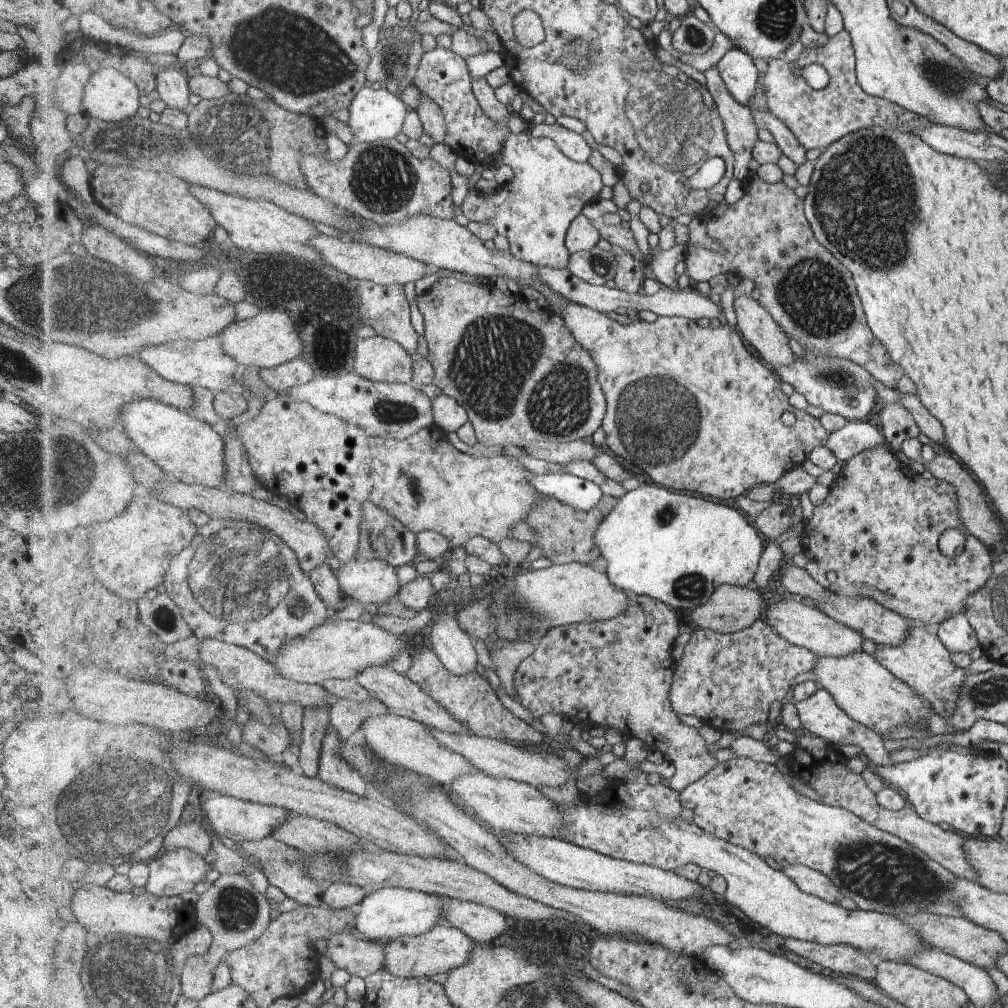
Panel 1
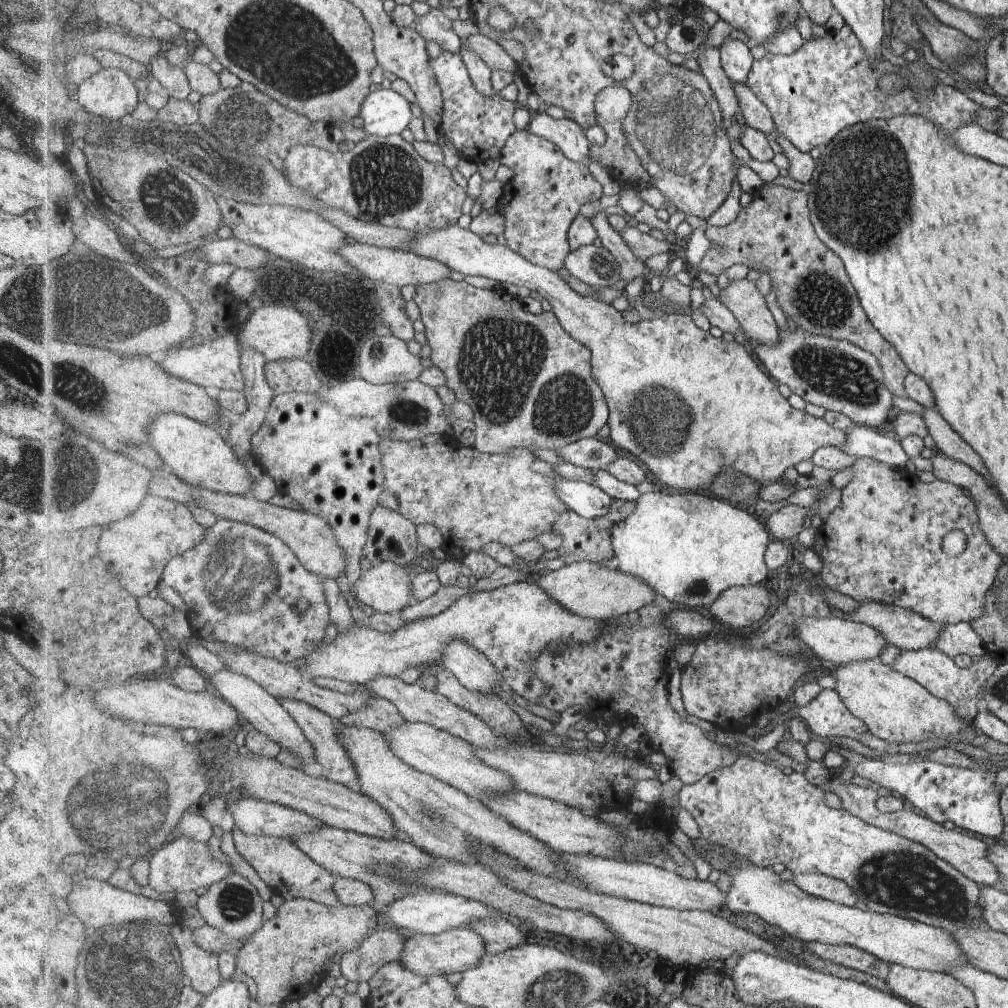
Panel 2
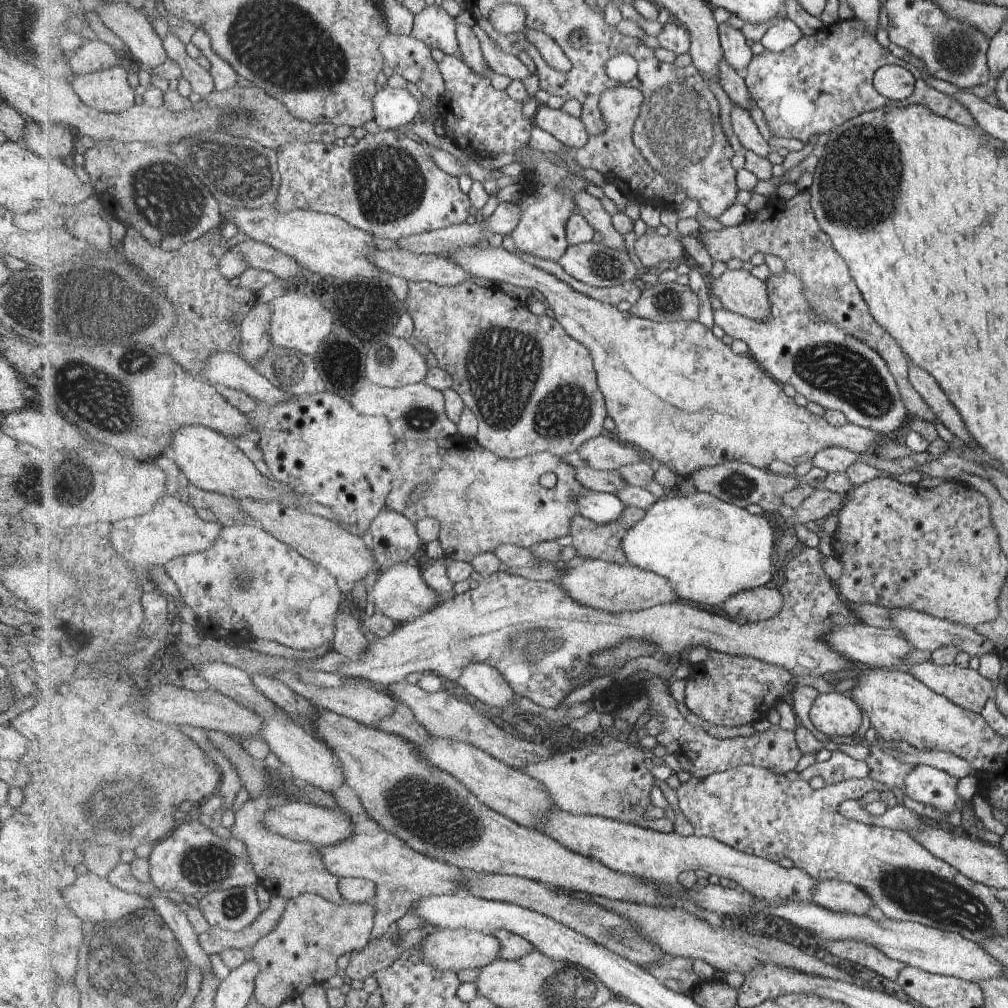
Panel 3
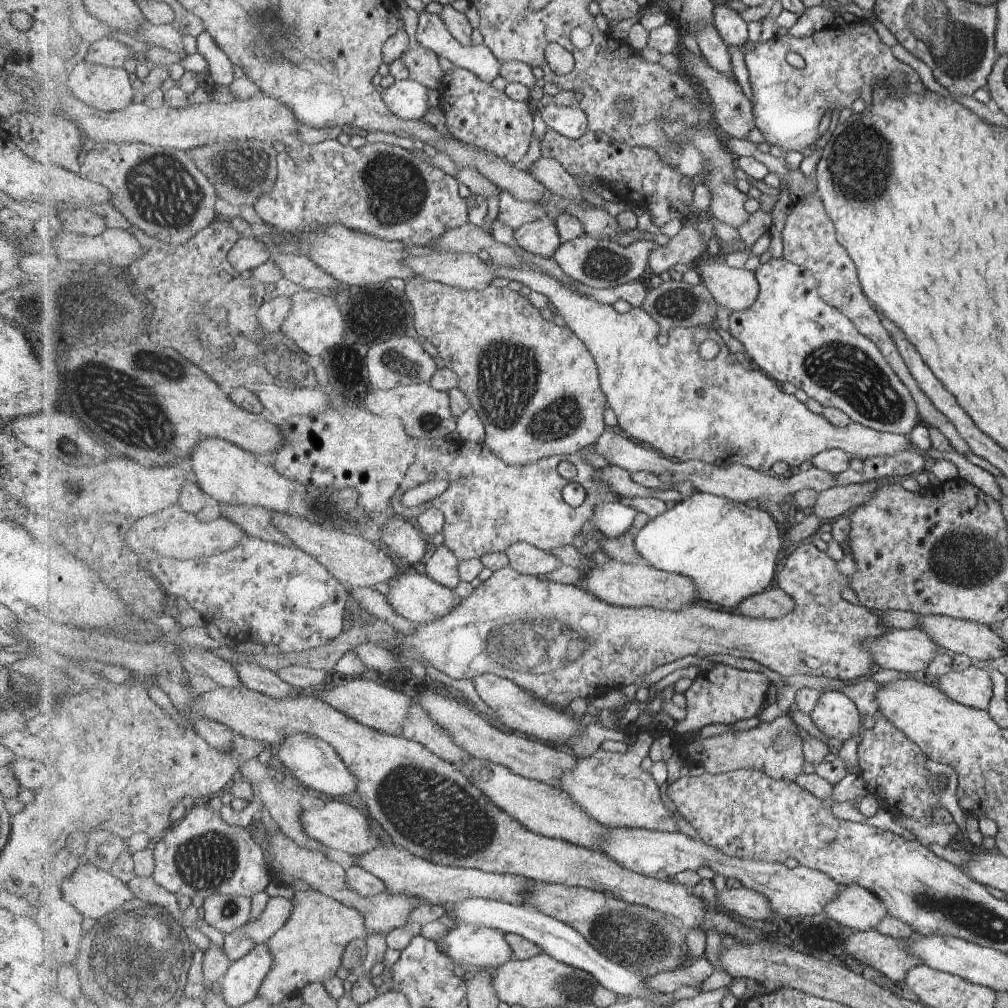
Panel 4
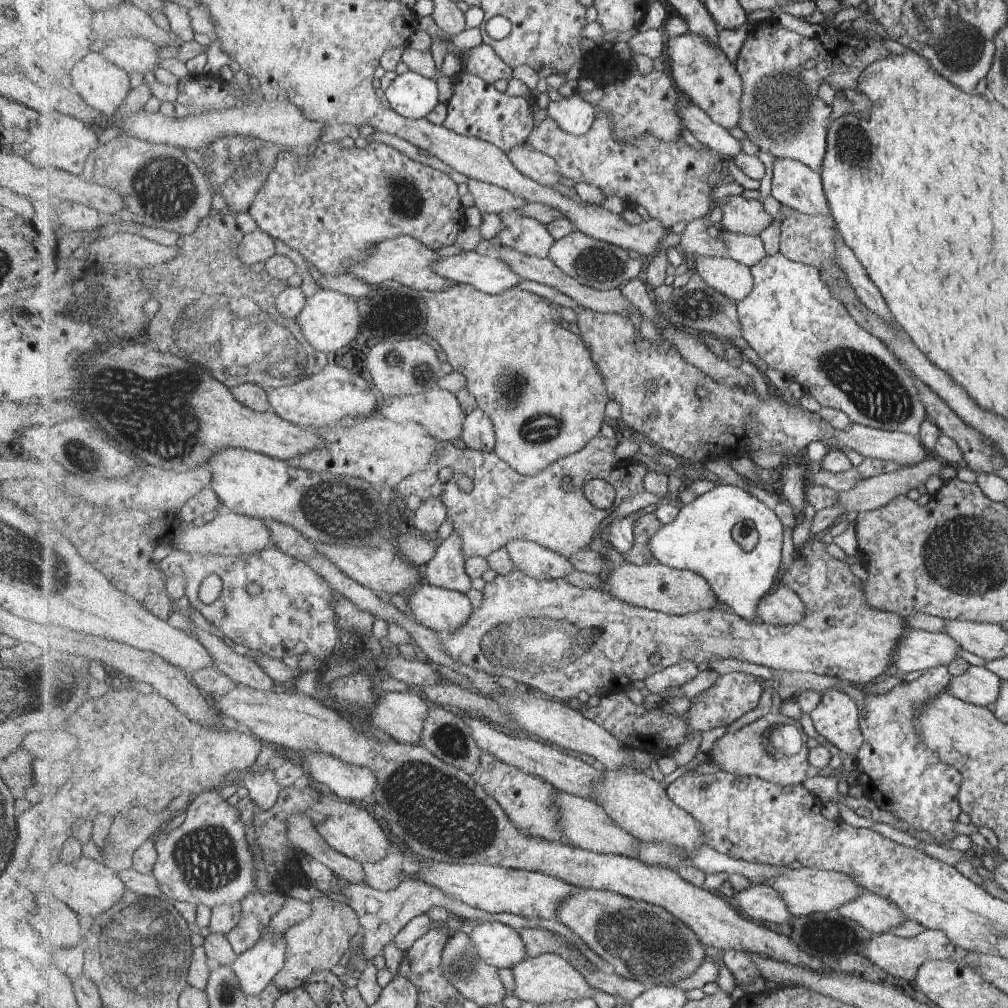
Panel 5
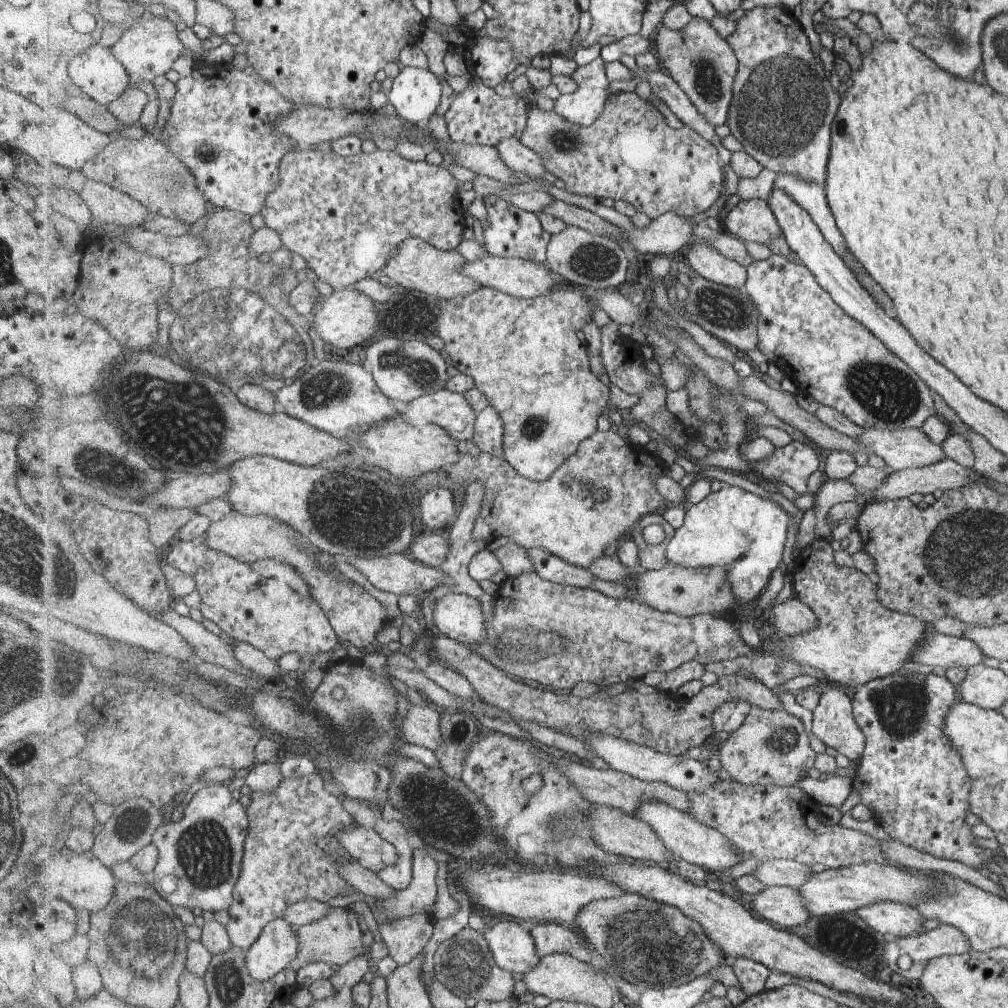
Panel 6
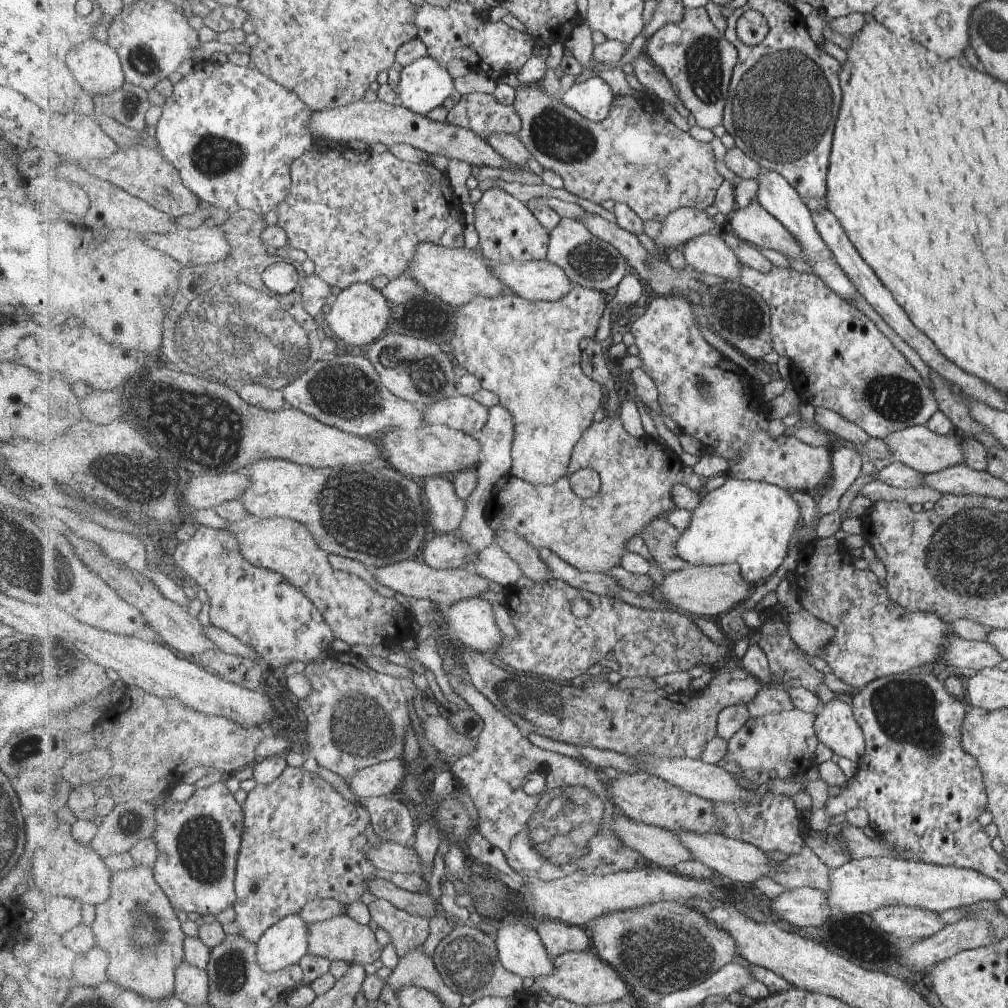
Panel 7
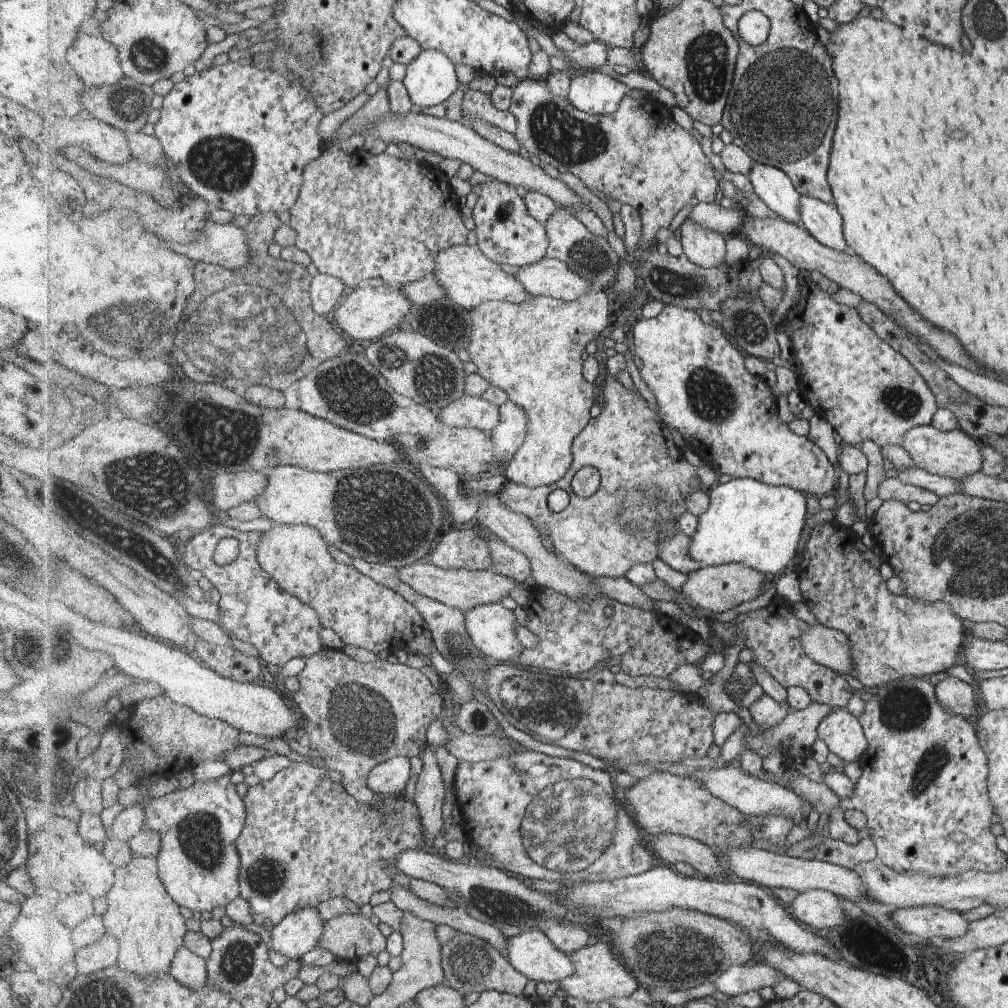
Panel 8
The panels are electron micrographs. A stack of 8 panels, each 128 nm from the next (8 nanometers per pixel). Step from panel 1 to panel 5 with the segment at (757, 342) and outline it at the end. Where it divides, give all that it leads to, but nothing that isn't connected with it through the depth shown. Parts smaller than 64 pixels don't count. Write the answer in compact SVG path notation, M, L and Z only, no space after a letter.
M699 256L695 259L695 271L701 278L718 292L729 296L734 303L740 303L751 294L754 276L750 266L727 256Z

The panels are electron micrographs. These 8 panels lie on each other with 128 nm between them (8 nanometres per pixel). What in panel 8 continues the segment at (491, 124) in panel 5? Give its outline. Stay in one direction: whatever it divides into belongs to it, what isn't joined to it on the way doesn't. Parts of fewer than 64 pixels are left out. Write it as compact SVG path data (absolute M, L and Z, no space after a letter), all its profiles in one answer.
M467 90L462 102L464 121L479 121L494 124L511 134L516 134L518 129L517 118L509 111L499 110L492 101L492 95L481 91Z

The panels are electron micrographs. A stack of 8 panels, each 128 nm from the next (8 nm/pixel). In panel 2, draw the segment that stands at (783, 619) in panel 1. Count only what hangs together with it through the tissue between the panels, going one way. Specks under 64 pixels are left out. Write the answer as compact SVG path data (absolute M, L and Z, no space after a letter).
M835 613L830 617L803 618L797 624L797 636L809 646L809 650L829 667L878 659L883 648L887 646L885 636L875 630L875 627L855 620L847 619L845 615Z

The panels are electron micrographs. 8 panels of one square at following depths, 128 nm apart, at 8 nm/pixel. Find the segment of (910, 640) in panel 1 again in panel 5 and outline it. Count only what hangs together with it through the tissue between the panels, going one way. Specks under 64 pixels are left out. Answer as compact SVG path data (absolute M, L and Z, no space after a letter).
M968 665L967 670L950 678L948 693L963 702L990 708L998 697L1001 680L985 666Z

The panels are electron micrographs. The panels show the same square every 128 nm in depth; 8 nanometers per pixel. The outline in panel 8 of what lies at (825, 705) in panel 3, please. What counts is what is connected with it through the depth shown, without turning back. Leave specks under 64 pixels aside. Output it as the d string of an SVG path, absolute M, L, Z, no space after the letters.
M833 709L818 728L819 739L842 760L855 762L869 748L862 722L847 709Z

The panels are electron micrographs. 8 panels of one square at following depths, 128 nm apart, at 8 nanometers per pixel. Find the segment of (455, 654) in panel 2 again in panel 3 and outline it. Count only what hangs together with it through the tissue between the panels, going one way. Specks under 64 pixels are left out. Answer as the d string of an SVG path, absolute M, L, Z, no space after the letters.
M469 664L469 668L463 670L457 683L461 686L463 693L470 693L485 704L505 712L510 713L513 710L516 712L515 702L519 700L519 695L499 670L490 664Z

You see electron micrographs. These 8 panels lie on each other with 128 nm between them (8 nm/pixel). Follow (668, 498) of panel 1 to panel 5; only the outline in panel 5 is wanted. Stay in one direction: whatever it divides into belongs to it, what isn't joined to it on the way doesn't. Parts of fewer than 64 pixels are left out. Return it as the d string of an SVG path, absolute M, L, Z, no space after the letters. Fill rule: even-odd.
M734 485L716 486L699 495L691 503L681 505L680 510L679 516L671 524L664 524L663 528L651 538L651 542L649 542L650 557L665 566L693 570L693 572L701 574L703 578L707 578L707 582L711 582L715 596L731 607L741 618L746 618L749 622L762 621L761 616L757 614L759 602L775 584L775 572L779 574L781 560L783 560L783 532L785 532L785 528L783 528L777 512L767 508L761 500L757 500L749 492ZM739 522L753 522L754 528L759 534L758 543L750 552L733 538L733 528Z

